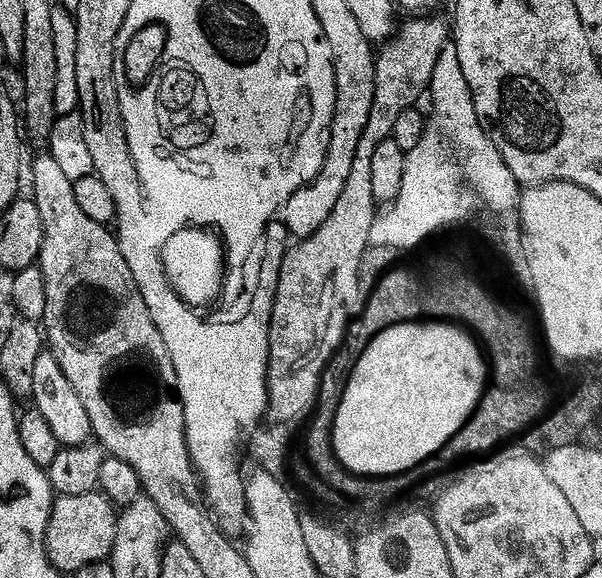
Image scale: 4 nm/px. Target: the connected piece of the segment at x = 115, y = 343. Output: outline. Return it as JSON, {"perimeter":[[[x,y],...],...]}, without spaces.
{"perimeter":[[[46,151],[32,161],[32,193],[30,200],[38,207],[42,219],[42,247],[38,264],[46,289],[46,307],[42,318],[42,333],[46,338],[47,352],[58,359],[62,375],[70,379],[70,387],[76,381],[100,381],[100,401],[108,405],[108,413],[120,421],[120,425],[144,425],[164,401],[180,401],[176,393],[176,381],[164,381],[160,373],[160,361],[152,353],[152,341],[156,341],[158,327],[146,311],[146,303],[138,291],[138,283],[122,259],[113,230],[108,225],[94,223],[74,200],[73,181],[58,168],[58,163]]]}

